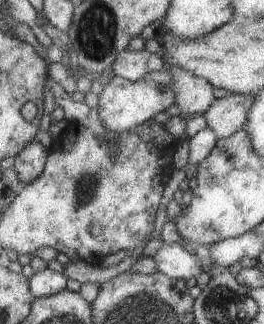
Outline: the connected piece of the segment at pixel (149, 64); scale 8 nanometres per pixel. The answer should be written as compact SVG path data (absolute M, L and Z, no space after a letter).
M127 47L117 55L112 64L113 75L137 81L145 74L165 68L162 56L152 54L146 50L131 51Z

